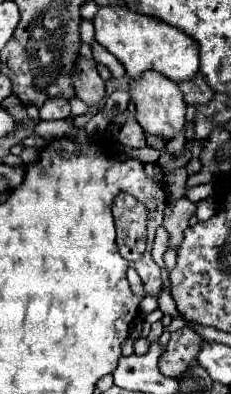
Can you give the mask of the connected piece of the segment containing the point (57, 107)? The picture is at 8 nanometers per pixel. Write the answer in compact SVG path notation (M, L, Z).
M51 98L39 108L41 120L65 120L69 118L69 102L63 98Z

